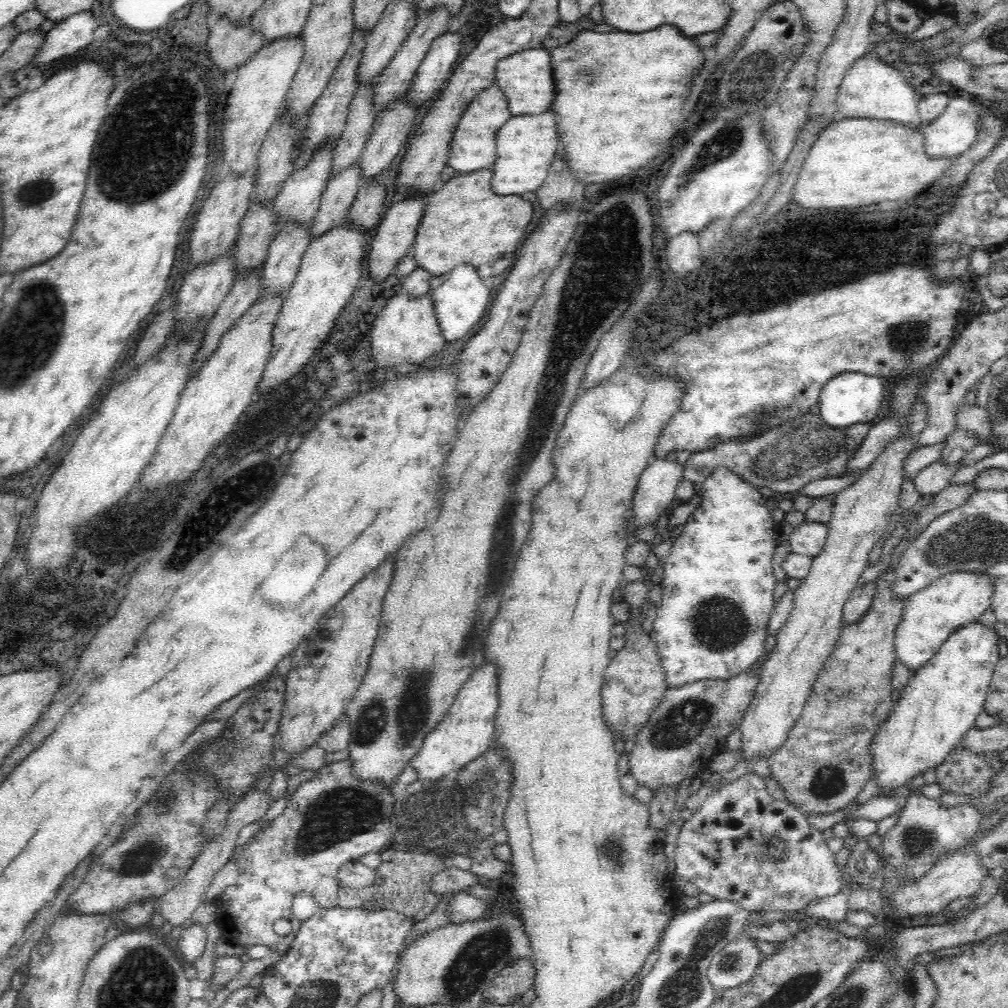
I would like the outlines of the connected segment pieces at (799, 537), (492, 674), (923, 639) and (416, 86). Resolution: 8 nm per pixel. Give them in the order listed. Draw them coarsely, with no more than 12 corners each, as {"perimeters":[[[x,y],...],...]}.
{"perimeters":[[[803,521],[788,537],[791,552],[814,559],[826,524]],[[498,667],[468,677],[411,758],[436,781],[483,756],[494,739]],[[948,573],[909,596],[896,659],[922,668],[989,608],[985,576]],[[442,33],[404,97],[416,110],[451,78],[461,34]]]}

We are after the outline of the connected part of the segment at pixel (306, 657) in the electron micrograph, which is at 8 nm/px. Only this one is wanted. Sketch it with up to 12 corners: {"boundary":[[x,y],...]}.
{"boundary":[[396,554],[293,650],[288,758],[346,714],[367,672]]}

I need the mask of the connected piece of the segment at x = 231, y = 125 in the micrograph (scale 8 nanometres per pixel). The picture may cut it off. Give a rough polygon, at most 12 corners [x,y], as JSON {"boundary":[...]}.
{"boundary":[[300,35],[240,66],[224,162],[254,169],[303,57]]}

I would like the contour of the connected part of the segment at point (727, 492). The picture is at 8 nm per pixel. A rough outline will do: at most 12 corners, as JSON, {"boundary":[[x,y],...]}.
{"boundary":[[725,466],[673,539],[649,633],[668,687],[765,652],[778,524]]}

